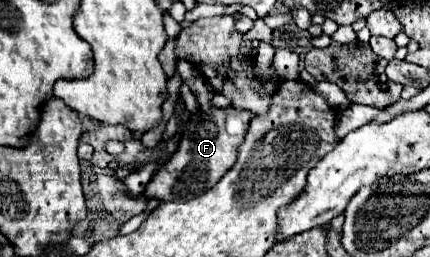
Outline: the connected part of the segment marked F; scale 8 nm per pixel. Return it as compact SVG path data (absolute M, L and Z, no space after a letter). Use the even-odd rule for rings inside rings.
M179 60L177 70L179 70L183 82L187 82L191 92L195 94L195 98L199 102L199 110L189 116L187 126L183 128L183 138L179 142L179 150L175 150L175 154L171 154L171 162L167 162L167 166L159 166L159 170L157 170L159 174L155 172L151 182L145 188L147 198L157 198L163 202L165 200L185 202L185 200L191 200L193 196L207 192L211 186L215 186L215 182L219 182L219 178L223 178L223 174L227 170L231 170L231 166L237 162L237 148L243 142L243 138L247 134L247 126L253 118L251 114L247 114L243 110L215 108L211 104L215 90L211 90L211 86L207 86L207 80L203 78L203 74L199 72L199 68L195 64L191 64L187 60Z

